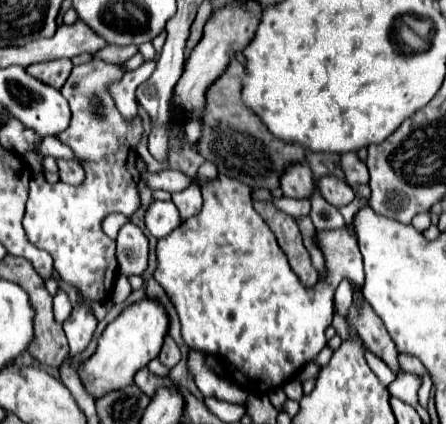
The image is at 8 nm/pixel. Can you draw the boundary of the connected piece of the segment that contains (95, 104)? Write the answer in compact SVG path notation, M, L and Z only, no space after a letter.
M92 59L72 69L70 79L66 79L60 89L70 103L72 119L70 127L62 131L58 139L76 153L82 169L86 171L86 179L82 185L70 187L64 183L50 185L43 174L33 176L26 213L22 219L28 241L52 255L54 267L58 269L62 281L78 289L78 295L82 297L80 305L76 305L72 315L64 321L70 355L80 353L90 343L98 325L98 319L88 305L108 299L116 281L116 243L104 235L100 221L108 213L124 213L130 217L142 205L138 191L140 171L136 167L136 149L144 133L142 119L126 119L116 109L116 103L108 91L108 87L120 81L124 73L124 65L114 65L100 59Z

